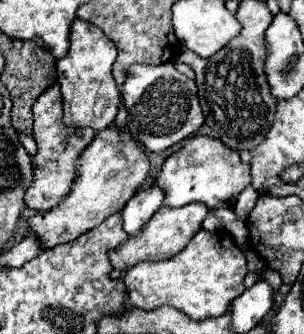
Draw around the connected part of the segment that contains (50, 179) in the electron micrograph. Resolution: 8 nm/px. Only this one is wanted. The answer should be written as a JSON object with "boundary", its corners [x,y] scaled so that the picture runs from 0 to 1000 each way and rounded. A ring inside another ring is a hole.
{"boundary":[[[188,254],[135,278],[102,332],[109,332],[109,416],[122,428],[122,458],[102,470],[109,542],[95,566],[82,572],[76,596],[95,626],[155,632],[155,626],[174,626],[214,590],[214,578],[227,578],[227,566],[240,560],[260,458],[273,452],[280,434],[293,434],[293,422],[306,422],[313,392],[214,380],[214,368],[201,362],[201,278]]]}

